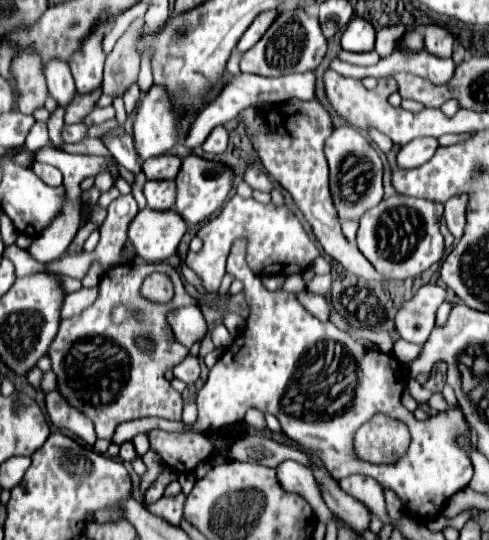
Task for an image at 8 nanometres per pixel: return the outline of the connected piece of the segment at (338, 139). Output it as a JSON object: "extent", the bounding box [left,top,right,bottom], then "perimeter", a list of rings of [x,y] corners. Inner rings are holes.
{"extent":[326,127,382,221],"perimeter":[[[338,127],[326,139],[326,159],[330,165],[330,193],[340,219],[358,221],[368,209],[376,207],[382,197],[382,161],[372,143],[354,127]]]}

